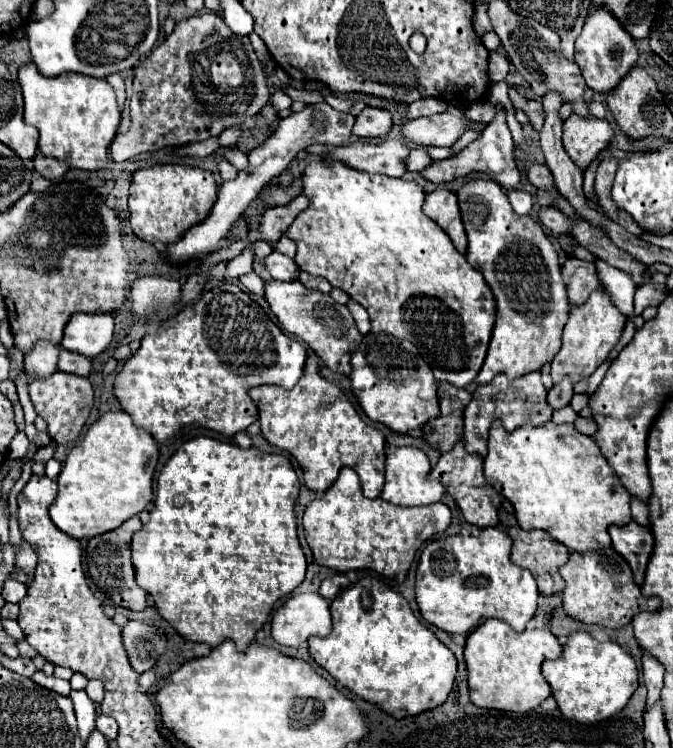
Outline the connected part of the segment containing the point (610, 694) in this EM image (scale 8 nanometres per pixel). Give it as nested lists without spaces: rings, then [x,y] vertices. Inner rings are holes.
[[[585,631],[569,635],[563,655],[543,663],[543,677],[553,689],[553,697],[567,719],[579,723],[595,723],[613,713],[621,713],[639,685],[639,671],[633,657],[615,641],[597,641]]]

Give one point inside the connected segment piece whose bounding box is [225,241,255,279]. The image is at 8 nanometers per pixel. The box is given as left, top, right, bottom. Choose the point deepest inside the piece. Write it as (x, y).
(242, 263)

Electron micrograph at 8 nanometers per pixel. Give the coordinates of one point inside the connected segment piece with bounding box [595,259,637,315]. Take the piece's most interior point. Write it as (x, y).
(620, 286)

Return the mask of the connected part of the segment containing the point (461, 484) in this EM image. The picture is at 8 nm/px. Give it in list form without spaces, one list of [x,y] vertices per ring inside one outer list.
[[[459,441],[449,453],[441,455],[435,469],[429,473],[431,479],[439,479],[447,491],[457,501],[459,509],[463,511],[463,517],[467,523],[479,525],[479,527],[495,527],[497,525],[497,509],[503,501],[503,497],[485,481],[483,477],[483,457],[477,453],[467,453],[465,443]]]

